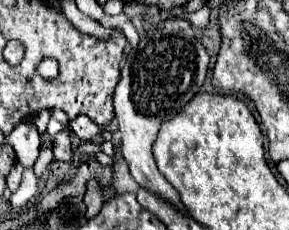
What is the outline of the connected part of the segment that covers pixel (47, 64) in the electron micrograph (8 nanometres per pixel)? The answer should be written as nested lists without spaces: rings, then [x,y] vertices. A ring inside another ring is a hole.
[[[45,58],[39,63],[37,72],[44,78],[56,78],[59,73],[58,62],[53,58]]]

